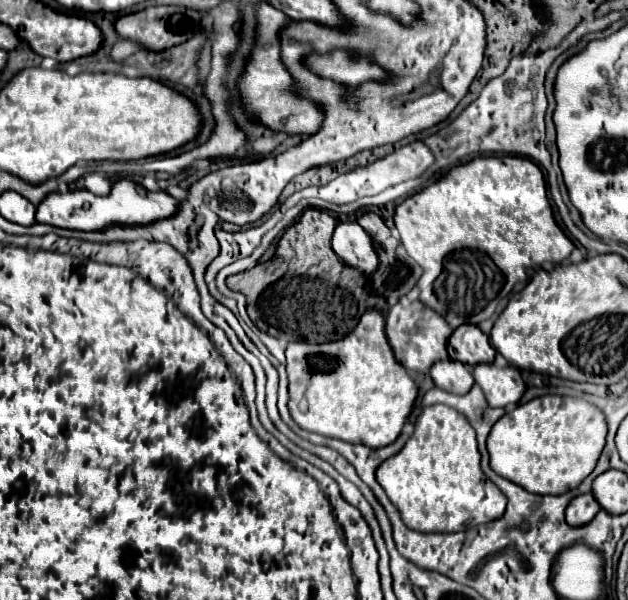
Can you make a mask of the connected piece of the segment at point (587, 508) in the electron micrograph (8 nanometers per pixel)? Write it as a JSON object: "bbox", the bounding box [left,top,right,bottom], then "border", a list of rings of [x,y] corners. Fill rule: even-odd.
{"bbox":[567,492,601,526],"border":[[[589,492],[589,494],[579,494],[575,496],[569,506],[567,506],[567,522],[571,526],[583,526],[587,524],[597,512],[601,510],[599,502],[595,500],[595,496]]]}

